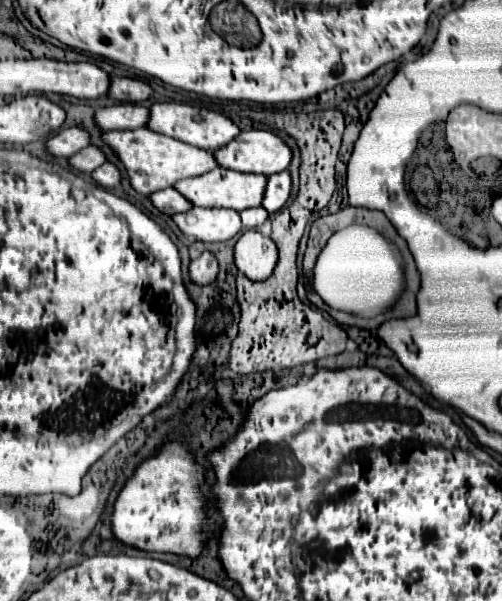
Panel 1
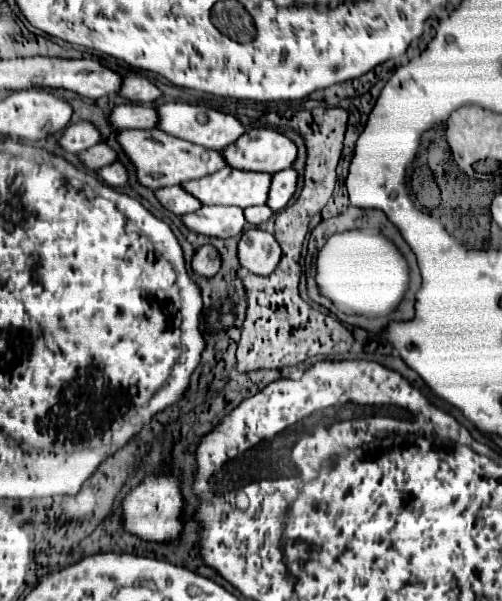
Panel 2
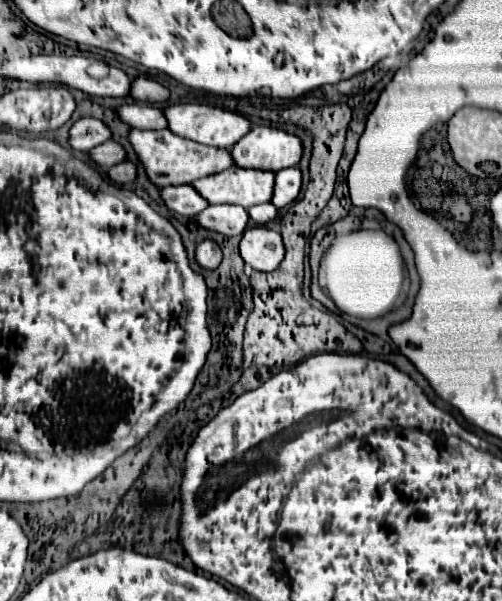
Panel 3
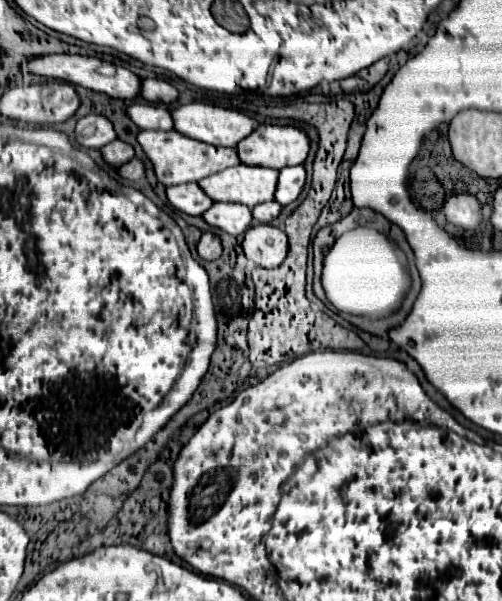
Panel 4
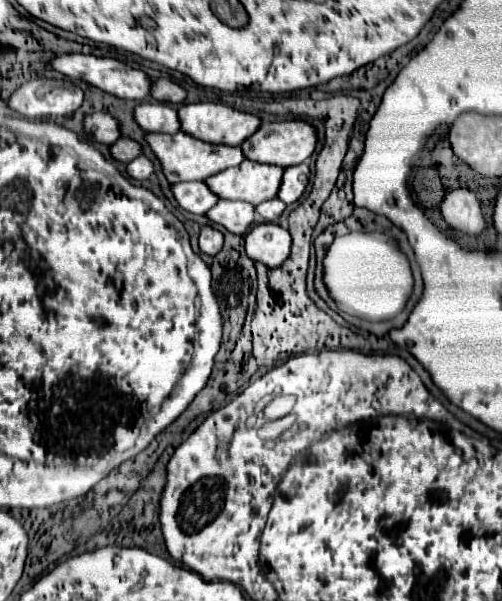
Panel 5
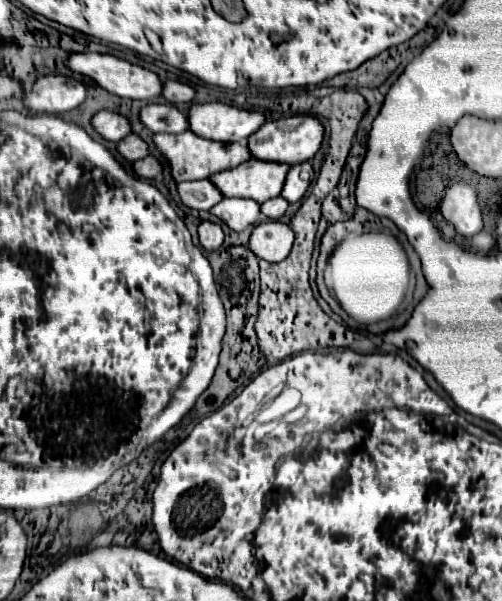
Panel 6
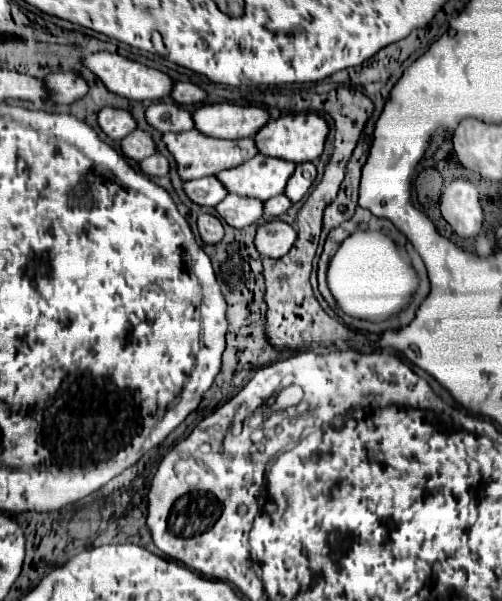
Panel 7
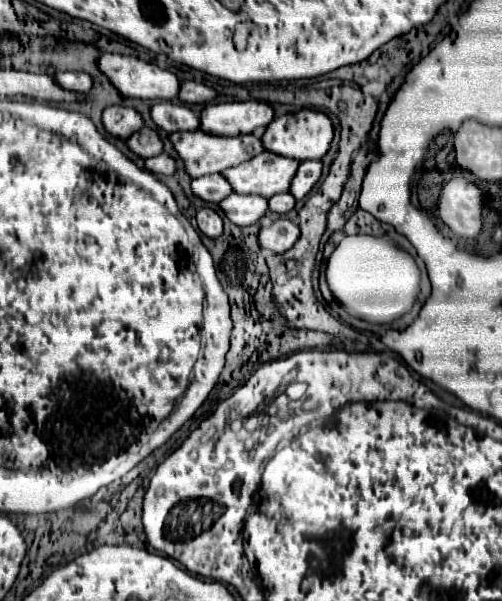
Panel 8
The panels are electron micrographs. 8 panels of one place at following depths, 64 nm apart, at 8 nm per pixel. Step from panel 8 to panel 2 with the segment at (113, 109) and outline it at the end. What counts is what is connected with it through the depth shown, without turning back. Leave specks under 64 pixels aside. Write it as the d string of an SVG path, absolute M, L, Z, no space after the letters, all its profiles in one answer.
M76 122L76 124L70 124L62 132L62 138L58 140L58 146L66 152L78 154L82 150L92 148L98 142L100 142L100 132L90 122Z

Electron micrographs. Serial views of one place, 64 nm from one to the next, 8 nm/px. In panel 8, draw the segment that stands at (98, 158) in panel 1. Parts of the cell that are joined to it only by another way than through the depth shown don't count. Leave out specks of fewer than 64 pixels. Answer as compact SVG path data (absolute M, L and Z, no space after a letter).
M142 128L138 132L134 132L128 140L126 146L130 152L134 152L140 158L150 158L150 156L158 156L162 152L162 140L158 138L158 134L152 128Z

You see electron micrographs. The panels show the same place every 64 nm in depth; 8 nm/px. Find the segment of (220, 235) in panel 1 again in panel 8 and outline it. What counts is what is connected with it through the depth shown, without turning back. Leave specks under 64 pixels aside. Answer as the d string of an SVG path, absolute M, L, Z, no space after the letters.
M230 194L220 202L222 212L236 226L252 226L268 212L268 200L262 196Z

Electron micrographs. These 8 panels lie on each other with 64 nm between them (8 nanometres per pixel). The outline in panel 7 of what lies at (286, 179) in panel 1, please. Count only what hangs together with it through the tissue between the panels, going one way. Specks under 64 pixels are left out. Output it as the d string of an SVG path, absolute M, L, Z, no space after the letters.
M312 162L296 164L296 170L294 170L294 174L290 176L290 182L286 184L284 194L286 194L292 202L302 200L304 194L308 192L308 188L312 186L314 178L316 178L316 166L314 166Z

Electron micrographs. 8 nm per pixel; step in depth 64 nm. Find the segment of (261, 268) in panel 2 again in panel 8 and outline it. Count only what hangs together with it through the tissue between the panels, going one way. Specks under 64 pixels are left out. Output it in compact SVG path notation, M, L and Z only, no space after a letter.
M278 218L274 220L270 226L262 226L258 232L258 244L264 250L270 250L274 254L284 254L286 250L290 250L294 246L294 242L300 236L300 228L286 220L286 218Z

